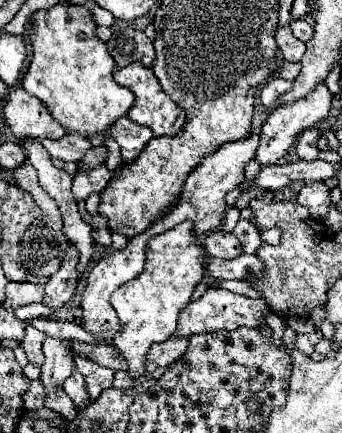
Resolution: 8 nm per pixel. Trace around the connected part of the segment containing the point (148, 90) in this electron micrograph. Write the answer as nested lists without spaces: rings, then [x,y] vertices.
[[[131,63],[131,65],[115,71],[115,81],[135,93],[135,103],[127,115],[131,121],[149,127],[157,137],[159,135],[177,135],[181,131],[183,121],[185,121],[185,111],[181,107],[177,107],[165,95],[165,91],[159,85],[159,79],[153,75],[153,71],[149,67],[145,67],[143,63]]]

